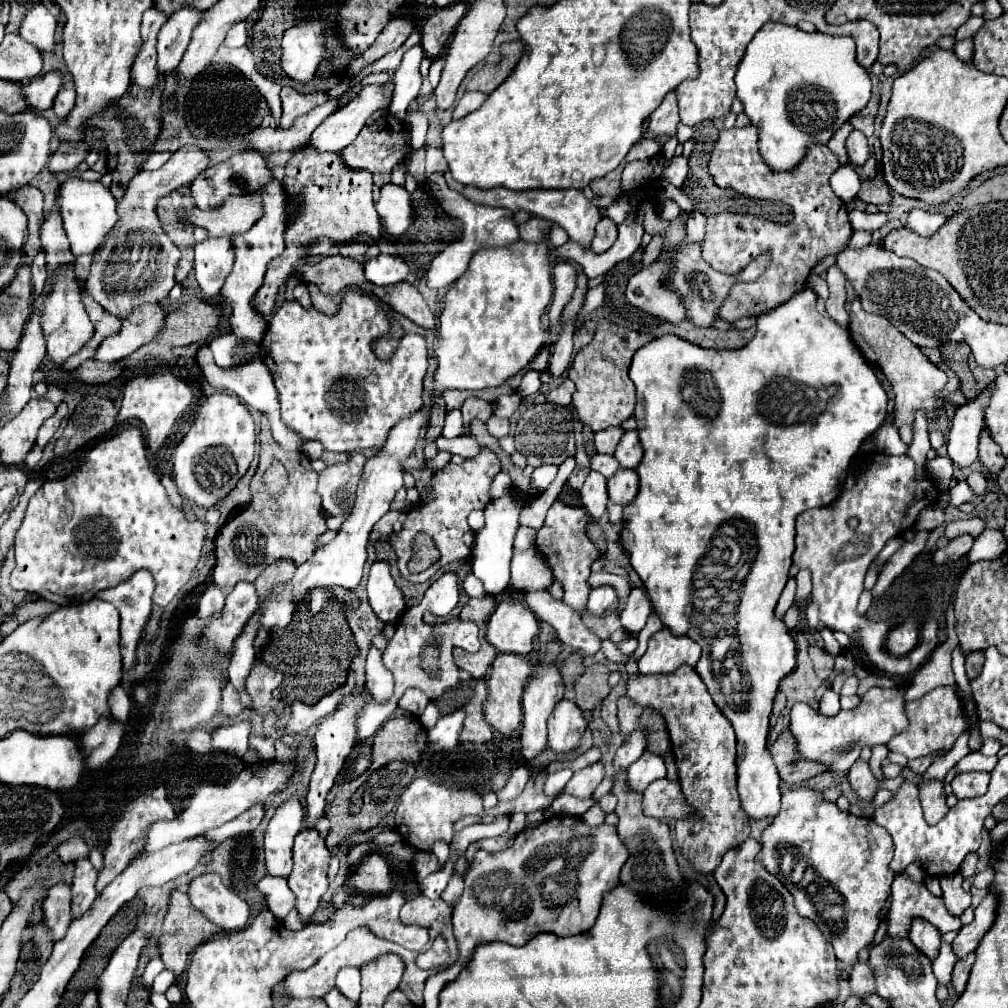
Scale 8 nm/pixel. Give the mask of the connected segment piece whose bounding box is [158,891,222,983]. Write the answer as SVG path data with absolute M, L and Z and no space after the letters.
M180 891L172 893L170 907L168 907L168 913L164 919L164 935L160 937L158 943L160 943L160 957L166 963L166 969L174 973L174 983L186 971L186 967L190 963L190 955L194 953L194 947L198 947L198 943L202 943L202 939L210 939L210 935L220 933L220 931L222 931L222 927L214 925L212 921L208 921L202 913L198 913L192 907L186 893L180 893Z

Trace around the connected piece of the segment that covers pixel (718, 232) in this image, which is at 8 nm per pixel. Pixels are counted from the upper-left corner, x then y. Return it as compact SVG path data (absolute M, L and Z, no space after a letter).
M748 125L744 129L722 129L720 137L710 155L710 175L718 187L728 187L740 195L752 199L780 201L792 207L794 221L780 225L754 215L742 213L718 213L708 217L706 237L702 241L702 257L710 267L720 273L736 275L746 265L765 252L770 255L770 265L760 275L758 281L736 283L730 291L730 297L722 305L720 317L728 323L752 315L758 317L782 303L806 287L806 279L812 267L826 255L840 253L852 235L848 223L848 211L830 187L830 175L840 167L836 155L828 147L812 147L806 155L806 163L800 163L794 171L778 173L770 171L762 157L758 155L758 137L756 127Z

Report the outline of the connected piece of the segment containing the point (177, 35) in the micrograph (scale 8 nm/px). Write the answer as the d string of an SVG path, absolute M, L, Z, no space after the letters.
M182 7L182 11L176 11L160 29L158 33L158 73L160 75L174 75L182 55L190 42L190 35L194 27L198 25L200 15L194 15L190 7Z

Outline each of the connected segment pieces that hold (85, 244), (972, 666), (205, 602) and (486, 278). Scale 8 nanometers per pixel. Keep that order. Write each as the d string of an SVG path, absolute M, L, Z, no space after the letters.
M68 179L58 187L56 199L62 209L64 217L64 229L70 239L72 253L78 255L94 255L100 247L104 247L104 241L108 233L114 229L118 221L116 213L116 199L112 197L110 189L106 189L100 181L82 181L82 179Z
M976 651L972 655L966 657L966 675L968 679L976 679L982 673L982 665L984 665L984 653Z
M210 585L210 587L206 589L202 601L200 601L200 609L198 609L198 611L200 611L200 619L210 621L210 619L216 615L216 611L218 611L218 613L222 611L224 601L226 601L226 595L224 595L222 587Z
M518 241L506 249L486 249L472 257L468 271L446 293L432 395L446 389L498 387L522 371L554 339L540 327L540 315L552 299L550 269L546 243Z

